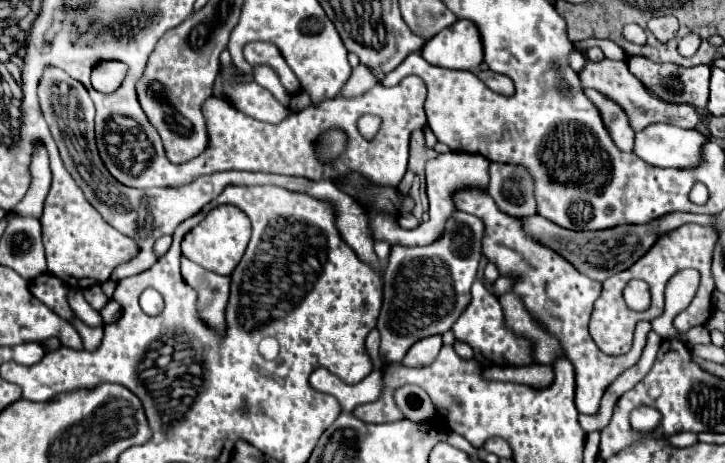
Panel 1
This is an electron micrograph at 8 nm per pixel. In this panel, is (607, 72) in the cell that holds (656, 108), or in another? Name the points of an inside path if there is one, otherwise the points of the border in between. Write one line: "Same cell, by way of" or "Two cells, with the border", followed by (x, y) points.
Same cell, by way of (621, 80)

